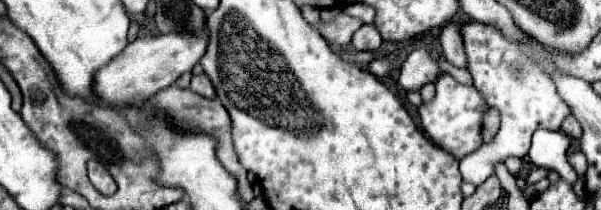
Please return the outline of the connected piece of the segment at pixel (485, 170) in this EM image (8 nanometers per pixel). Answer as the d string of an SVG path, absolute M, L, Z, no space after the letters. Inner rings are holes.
M468 21L460 25L464 49L468 55L468 71L472 73L474 87L482 91L486 105L496 107L502 117L502 127L496 135L496 139L488 145L478 147L478 151L472 151L460 161L460 173L462 179L480 185L490 175L494 175L494 163L504 161L506 157L526 157L530 149L530 139L536 129L550 129L558 131L562 121L570 115L570 107L558 97L558 91L554 87L554 81L542 71L540 65L536 65L532 59L528 59L524 53L520 53L520 47L516 43L510 43L496 27Z

